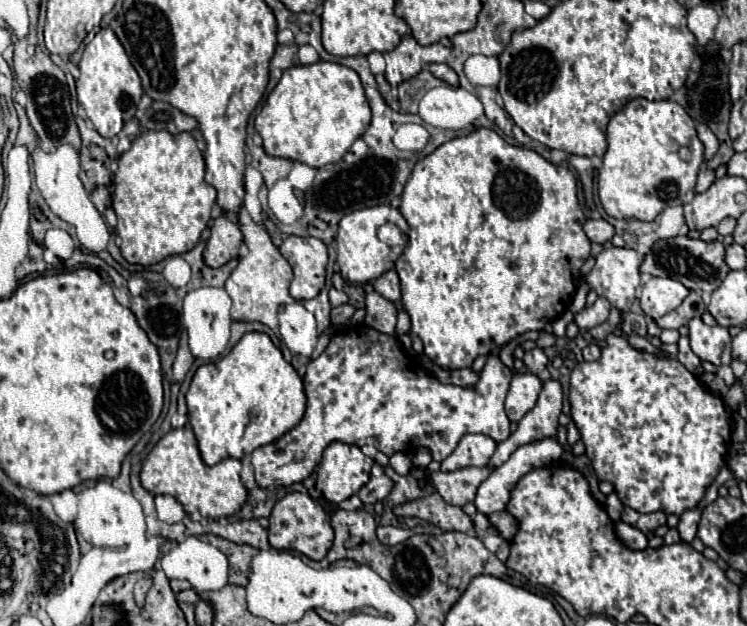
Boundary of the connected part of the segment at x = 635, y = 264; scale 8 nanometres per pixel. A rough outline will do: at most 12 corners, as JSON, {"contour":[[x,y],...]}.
{"contour":[[607,248],[585,282],[625,316],[641,282],[641,252]]}

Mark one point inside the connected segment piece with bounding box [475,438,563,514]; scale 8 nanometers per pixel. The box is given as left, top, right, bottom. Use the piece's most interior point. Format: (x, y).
(493, 495)

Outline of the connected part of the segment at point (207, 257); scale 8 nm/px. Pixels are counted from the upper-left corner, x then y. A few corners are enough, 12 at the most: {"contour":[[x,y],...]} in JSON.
{"contour":[[227,214],[213,220],[203,260],[221,268],[237,256],[243,234]]}

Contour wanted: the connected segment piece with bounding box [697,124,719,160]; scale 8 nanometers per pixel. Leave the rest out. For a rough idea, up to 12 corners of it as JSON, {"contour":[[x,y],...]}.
{"contour":[[697,124],[697,134],[705,144],[705,160],[719,148],[717,136],[705,126]]}

